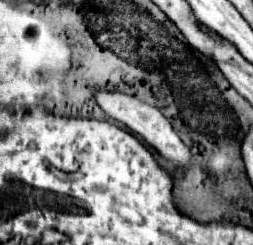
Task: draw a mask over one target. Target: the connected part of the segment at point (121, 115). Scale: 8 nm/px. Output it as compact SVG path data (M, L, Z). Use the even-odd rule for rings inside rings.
M98 89L94 93L94 99L96 103L106 111L108 117L112 117L114 121L126 125L130 131L138 133L146 143L150 143L154 149L158 149L166 159L174 161L178 167L188 167L188 161L190 161L190 151L186 149L186 145L180 141L180 137L176 135L176 131L172 129L170 121L160 113L158 107L152 107L132 95L126 95L126 93L120 93L120 91L106 91L106 89Z

